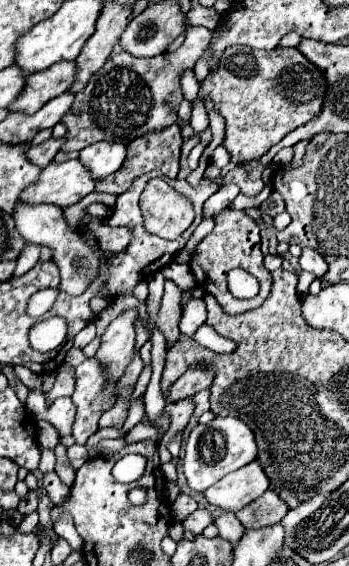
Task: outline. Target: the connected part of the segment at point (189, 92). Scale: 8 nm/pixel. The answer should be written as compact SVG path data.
M185 72L185 76L181 76L181 82L183 82L183 94L185 94L185 100L193 106L197 94L199 94L199 84L195 80L195 74L193 72Z

